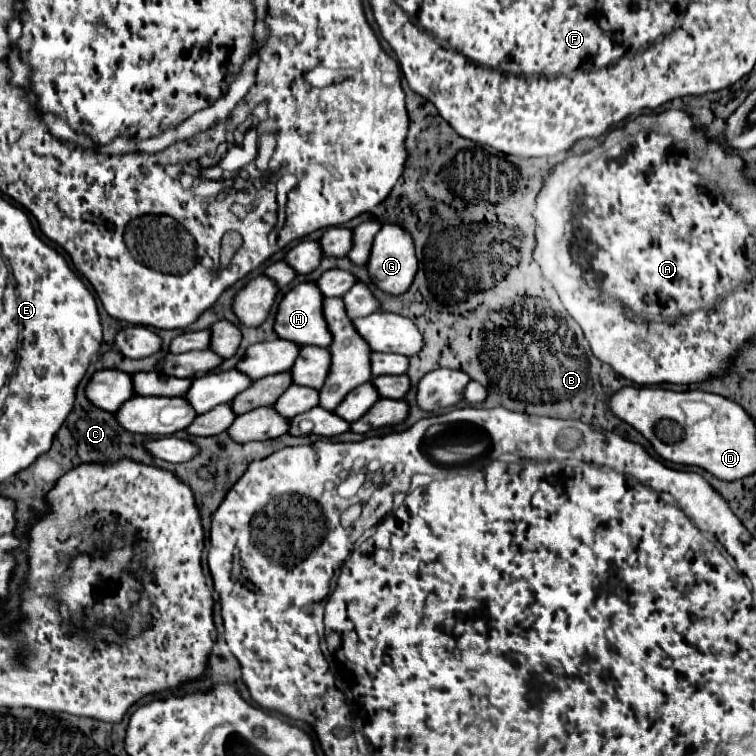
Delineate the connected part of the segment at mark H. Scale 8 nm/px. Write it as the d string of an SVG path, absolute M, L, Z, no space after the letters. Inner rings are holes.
M301 283L301 285L293 287L291 291L287 291L279 303L275 325L273 325L273 331L277 333L277 337L293 341L301 347L305 347L305 345L329 347L333 337L325 329L325 317L321 315L321 303L323 303L323 297L319 295L315 283Z

